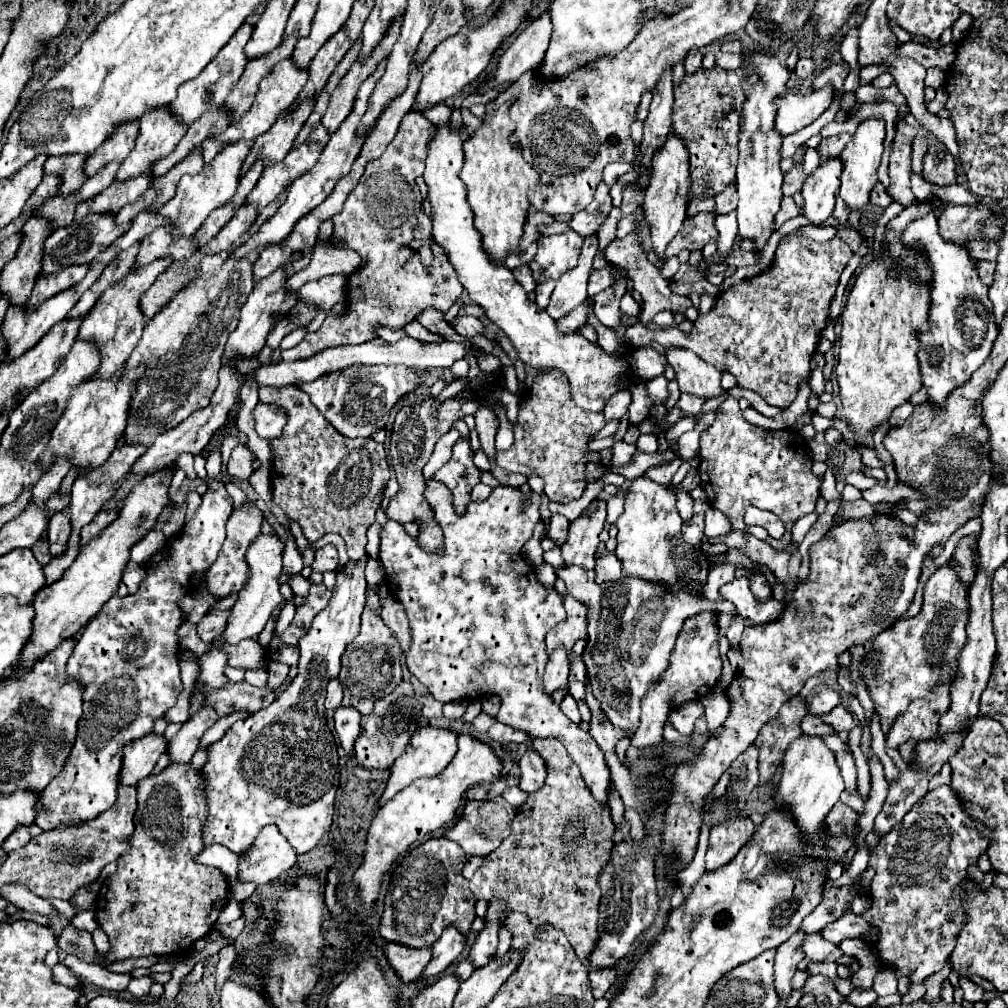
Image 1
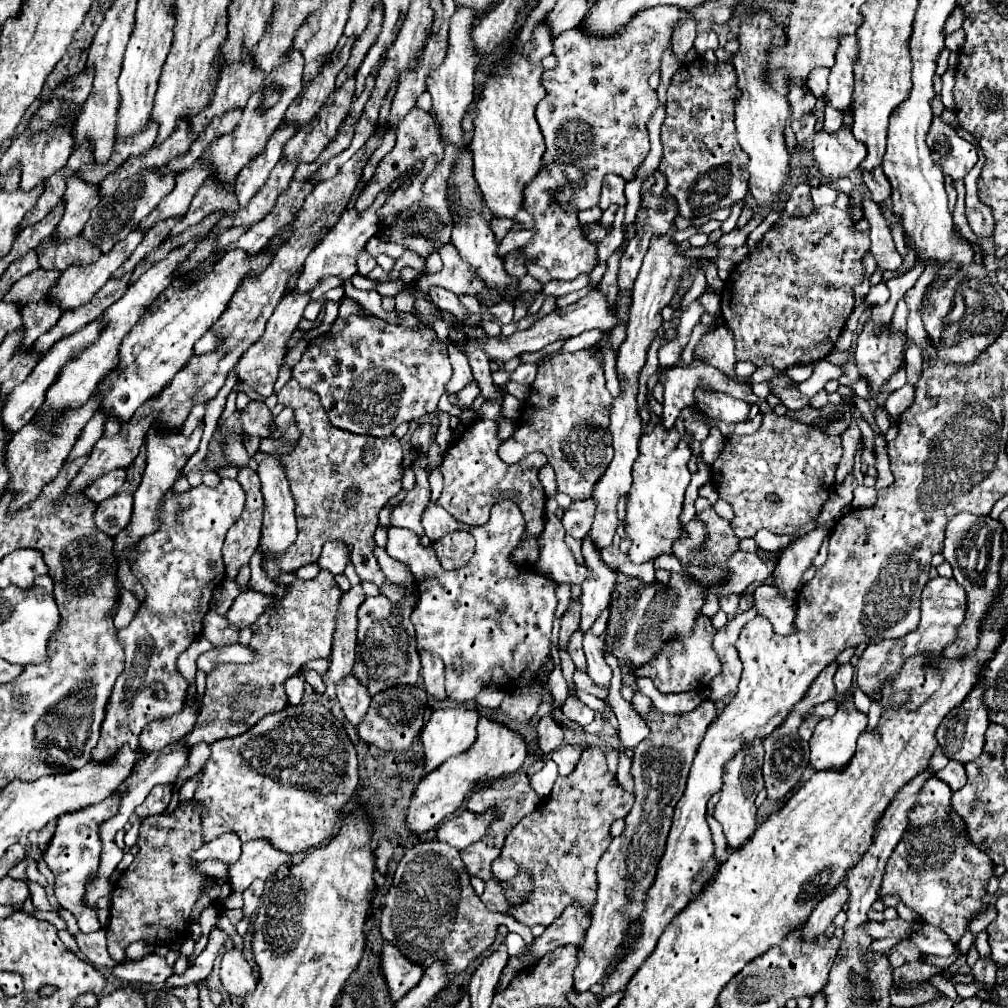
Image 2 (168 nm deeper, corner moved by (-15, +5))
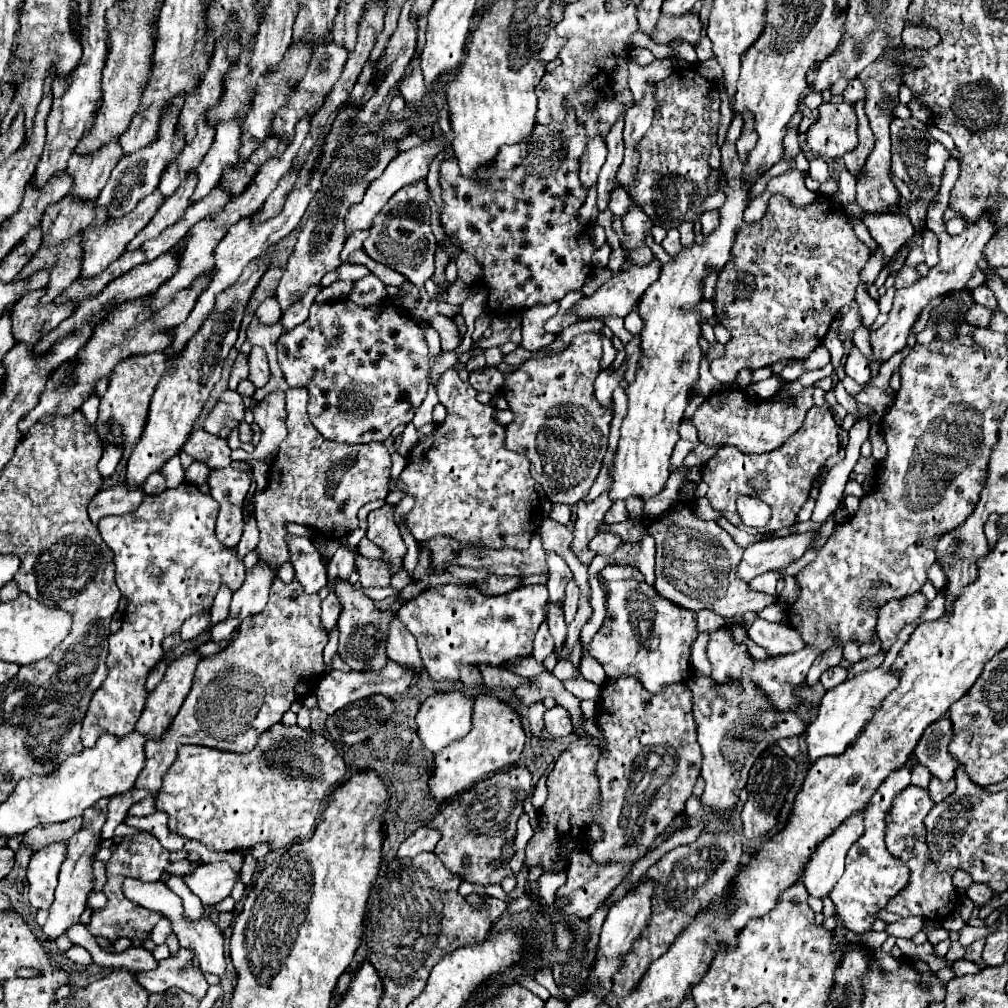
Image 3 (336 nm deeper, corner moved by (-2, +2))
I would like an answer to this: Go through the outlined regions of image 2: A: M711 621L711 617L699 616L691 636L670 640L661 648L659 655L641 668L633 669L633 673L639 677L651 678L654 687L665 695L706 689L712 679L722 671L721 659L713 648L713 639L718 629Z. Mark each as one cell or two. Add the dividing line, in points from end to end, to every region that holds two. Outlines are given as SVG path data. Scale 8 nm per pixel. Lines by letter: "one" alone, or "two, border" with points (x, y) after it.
A: one

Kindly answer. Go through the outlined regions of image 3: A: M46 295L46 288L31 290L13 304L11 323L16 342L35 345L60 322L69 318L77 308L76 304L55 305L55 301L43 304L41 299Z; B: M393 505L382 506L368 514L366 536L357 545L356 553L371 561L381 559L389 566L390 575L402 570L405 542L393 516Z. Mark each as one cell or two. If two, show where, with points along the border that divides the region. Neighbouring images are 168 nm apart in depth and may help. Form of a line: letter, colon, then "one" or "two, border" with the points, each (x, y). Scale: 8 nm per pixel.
A: one
B: two, border (365, 537), (381, 551), (381, 559)

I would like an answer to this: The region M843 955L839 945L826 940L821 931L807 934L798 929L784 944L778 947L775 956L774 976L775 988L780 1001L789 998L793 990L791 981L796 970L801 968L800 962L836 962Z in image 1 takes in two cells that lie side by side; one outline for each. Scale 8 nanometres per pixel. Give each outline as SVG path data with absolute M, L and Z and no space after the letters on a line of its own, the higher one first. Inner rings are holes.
M802 929L792 934L784 944L778 947L775 956L774 976L775 988L778 991L780 1001L789 998L793 990L791 981L796 970L801 968L800 962L806 962L806 954L803 951L807 935Z
M821 931L807 934L802 948L806 954L806 962L811 960L814 962L836 962L843 955L839 945L826 940Z

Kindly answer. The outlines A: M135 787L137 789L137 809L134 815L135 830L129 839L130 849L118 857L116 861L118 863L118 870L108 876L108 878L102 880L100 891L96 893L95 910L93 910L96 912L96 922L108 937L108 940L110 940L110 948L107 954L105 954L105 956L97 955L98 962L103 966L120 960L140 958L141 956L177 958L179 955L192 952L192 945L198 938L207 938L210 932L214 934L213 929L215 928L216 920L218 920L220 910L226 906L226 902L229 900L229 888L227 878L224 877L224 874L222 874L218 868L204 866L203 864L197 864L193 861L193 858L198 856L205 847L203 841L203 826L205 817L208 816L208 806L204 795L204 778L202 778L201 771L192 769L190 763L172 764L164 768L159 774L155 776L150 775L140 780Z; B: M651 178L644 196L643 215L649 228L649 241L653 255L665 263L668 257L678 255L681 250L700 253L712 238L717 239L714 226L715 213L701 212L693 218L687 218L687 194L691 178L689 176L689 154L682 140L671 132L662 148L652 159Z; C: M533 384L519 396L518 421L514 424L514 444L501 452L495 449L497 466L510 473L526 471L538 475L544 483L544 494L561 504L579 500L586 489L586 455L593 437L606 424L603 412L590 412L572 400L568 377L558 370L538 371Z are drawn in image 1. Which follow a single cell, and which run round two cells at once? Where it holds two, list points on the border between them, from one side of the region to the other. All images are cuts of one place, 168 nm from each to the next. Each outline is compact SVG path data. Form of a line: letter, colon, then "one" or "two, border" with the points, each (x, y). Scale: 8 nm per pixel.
A: one
B: two, border (687, 218), (681, 223), (679, 230), (667, 243), (664, 251), (667, 257)
C: one

